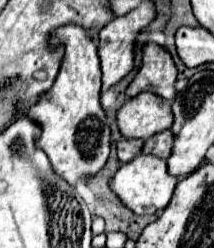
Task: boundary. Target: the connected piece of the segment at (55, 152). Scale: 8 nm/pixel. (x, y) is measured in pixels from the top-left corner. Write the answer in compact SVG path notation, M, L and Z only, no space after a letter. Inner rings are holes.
M68 24L52 30L52 42L66 46L60 72L54 86L38 98L28 114L42 124L38 146L50 158L54 172L70 186L76 186L78 180L98 174L110 156L110 128L100 106L100 58L90 34L80 26Z

